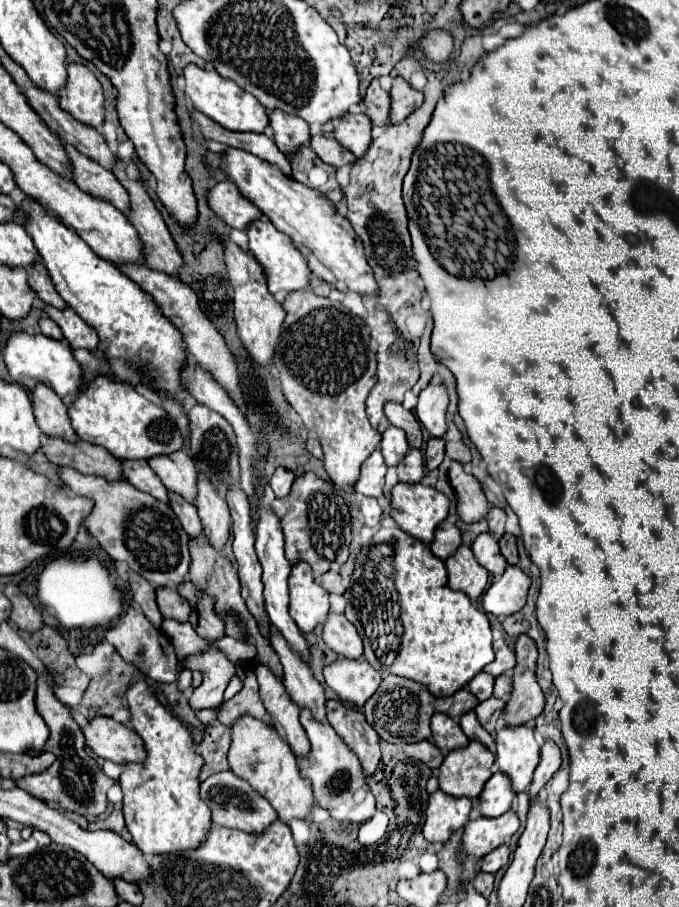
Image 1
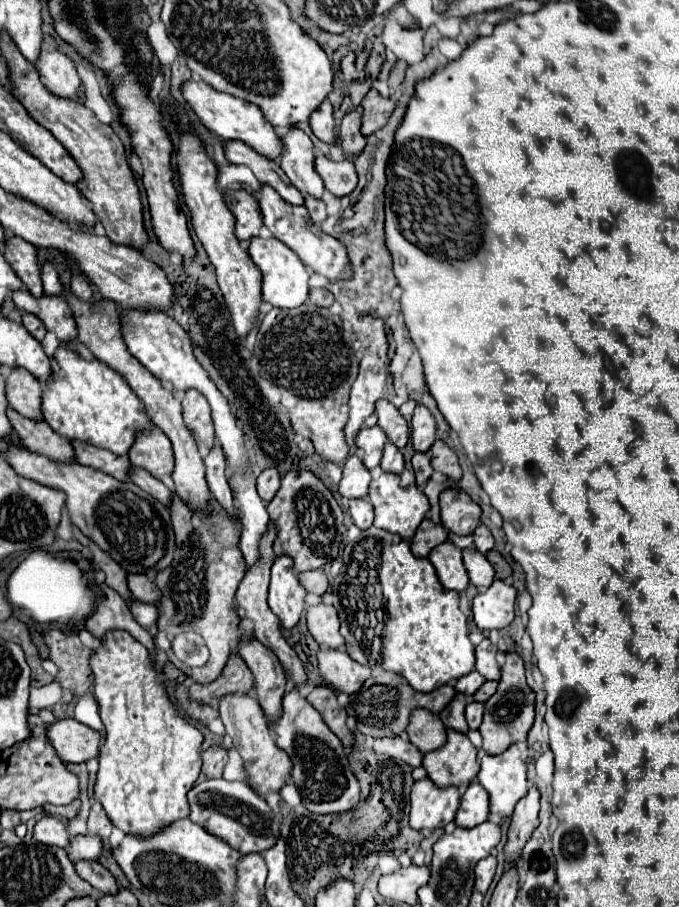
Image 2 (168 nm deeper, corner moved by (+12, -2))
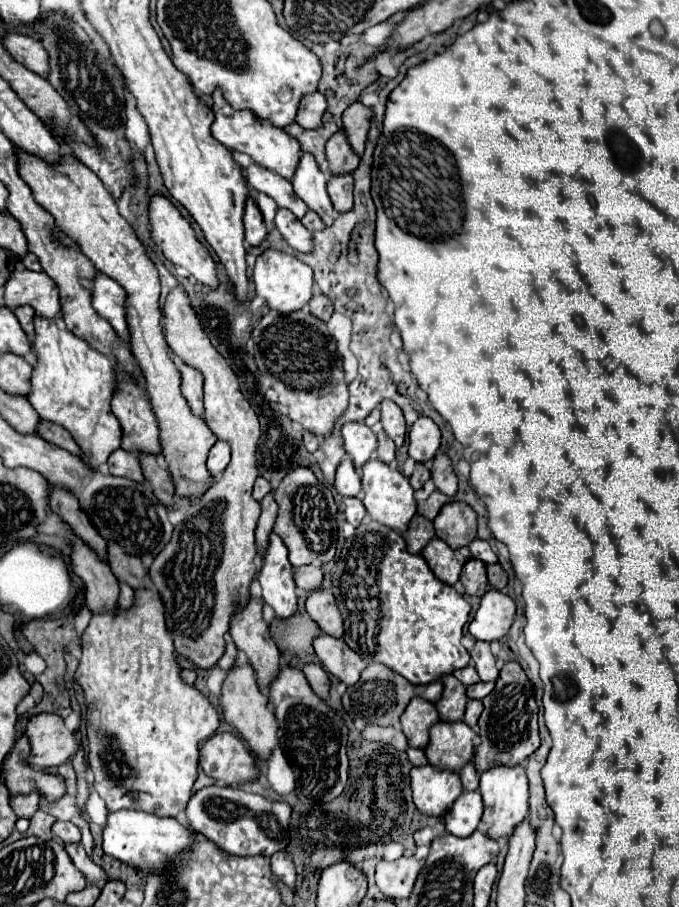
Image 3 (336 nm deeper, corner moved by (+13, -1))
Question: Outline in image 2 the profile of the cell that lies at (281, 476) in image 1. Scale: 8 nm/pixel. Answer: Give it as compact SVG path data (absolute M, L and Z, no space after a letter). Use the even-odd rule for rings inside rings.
M265 469L257 477L257 493L265 503L269 503L275 497L275 493L279 491L279 481L281 481L281 477L275 469Z

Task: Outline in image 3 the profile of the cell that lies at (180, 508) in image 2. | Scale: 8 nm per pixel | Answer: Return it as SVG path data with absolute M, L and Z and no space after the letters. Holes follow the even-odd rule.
M140 454L140 464L142 464L144 476L152 484L154 494L158 496L158 500L172 510L176 490L174 490L174 482L172 482L170 472L160 468L160 464L156 462L156 458L152 454Z

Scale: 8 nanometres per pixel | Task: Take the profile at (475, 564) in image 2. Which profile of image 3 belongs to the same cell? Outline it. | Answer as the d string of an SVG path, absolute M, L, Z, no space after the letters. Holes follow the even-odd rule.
M470 558L464 564L460 582L466 588L466 594L470 594L470 596L484 596L490 590L488 578L486 578L486 564L482 564L482 560Z

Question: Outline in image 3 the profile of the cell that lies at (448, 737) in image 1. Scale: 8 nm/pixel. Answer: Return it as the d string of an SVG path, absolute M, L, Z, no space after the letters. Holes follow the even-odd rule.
M414 698L410 700L406 712L402 714L402 730L408 738L410 748L426 748L430 742L430 728L438 722L438 712L436 706L422 700Z

